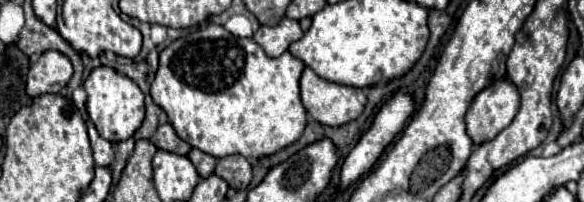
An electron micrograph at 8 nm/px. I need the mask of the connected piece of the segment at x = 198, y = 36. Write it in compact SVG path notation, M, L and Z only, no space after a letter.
M209 22L207 26L173 40L159 54L159 70L151 84L151 98L167 112L177 136L193 148L215 158L229 154L261 158L293 144L305 130L307 112L299 98L299 78L303 68L305 64L291 56L291 52L269 58L253 38L233 36L223 26Z

